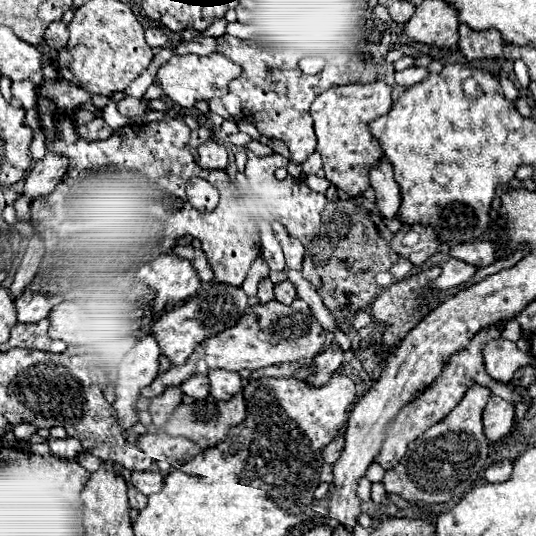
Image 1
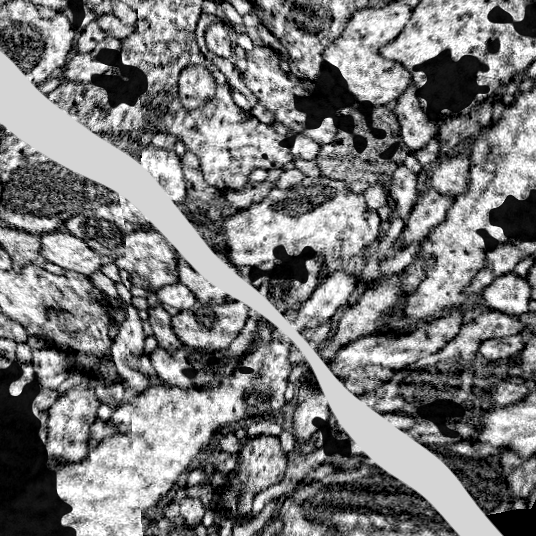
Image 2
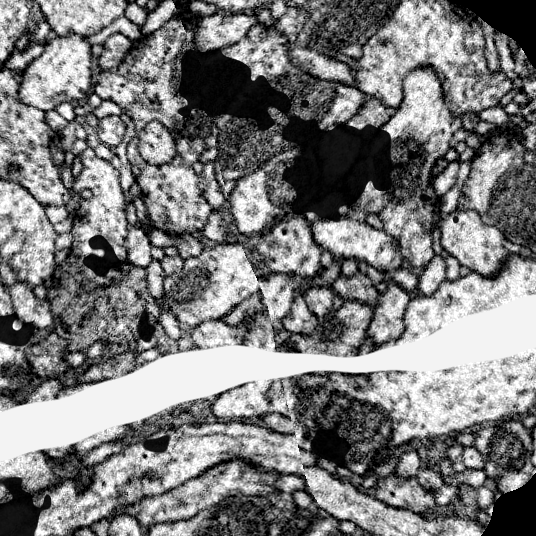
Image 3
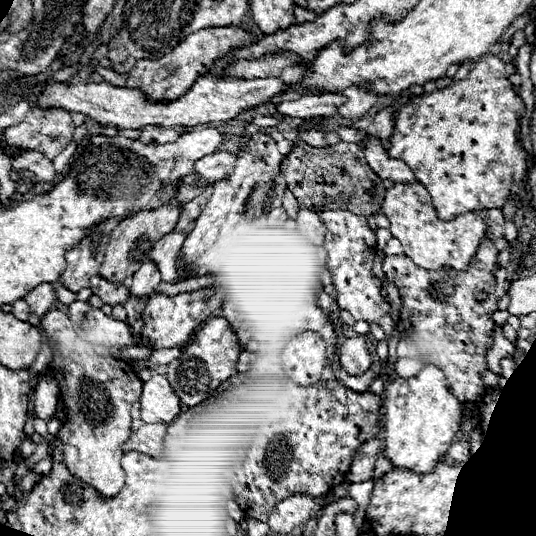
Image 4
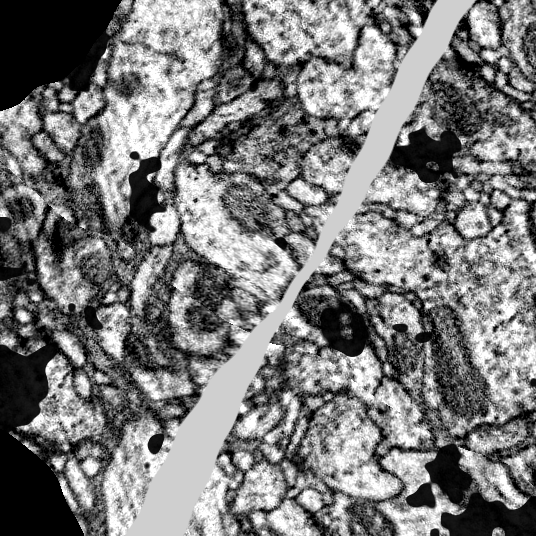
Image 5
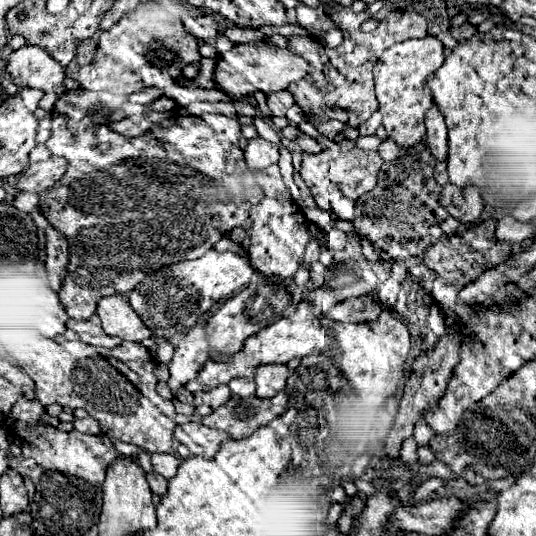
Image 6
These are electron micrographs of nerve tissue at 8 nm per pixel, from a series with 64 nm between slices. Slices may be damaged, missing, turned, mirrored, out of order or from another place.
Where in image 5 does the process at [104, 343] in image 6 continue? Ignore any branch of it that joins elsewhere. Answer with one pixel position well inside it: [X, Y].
[401, 424]

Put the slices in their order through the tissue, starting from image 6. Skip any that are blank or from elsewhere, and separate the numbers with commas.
6, 1, 3, 4, 2, 5

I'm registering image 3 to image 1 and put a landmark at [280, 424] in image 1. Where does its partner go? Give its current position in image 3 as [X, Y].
[306, 404]

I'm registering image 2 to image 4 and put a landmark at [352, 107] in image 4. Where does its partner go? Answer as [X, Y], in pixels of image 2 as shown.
[451, 172]

